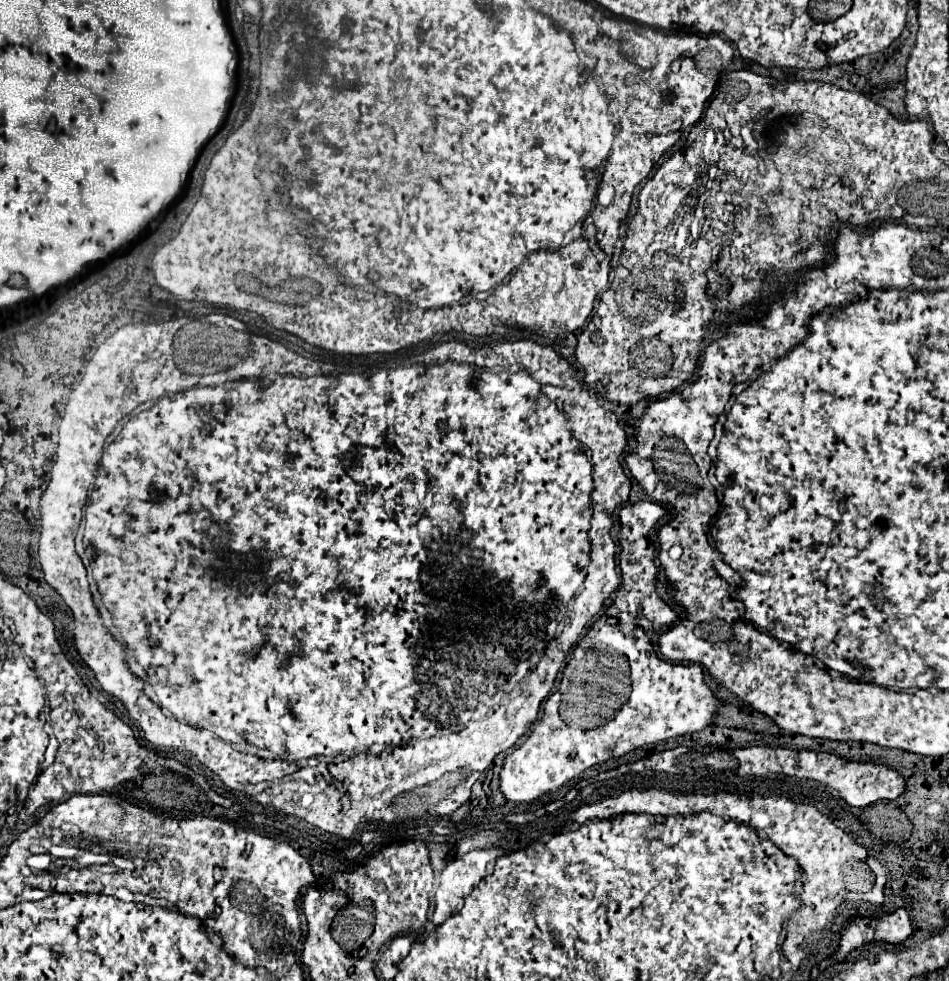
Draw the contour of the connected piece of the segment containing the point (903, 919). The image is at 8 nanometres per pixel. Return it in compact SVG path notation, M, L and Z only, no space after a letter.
M900 908L878 922L874 938L888 944L904 944L912 936L912 932L914 928L912 928L910 914L904 908Z

